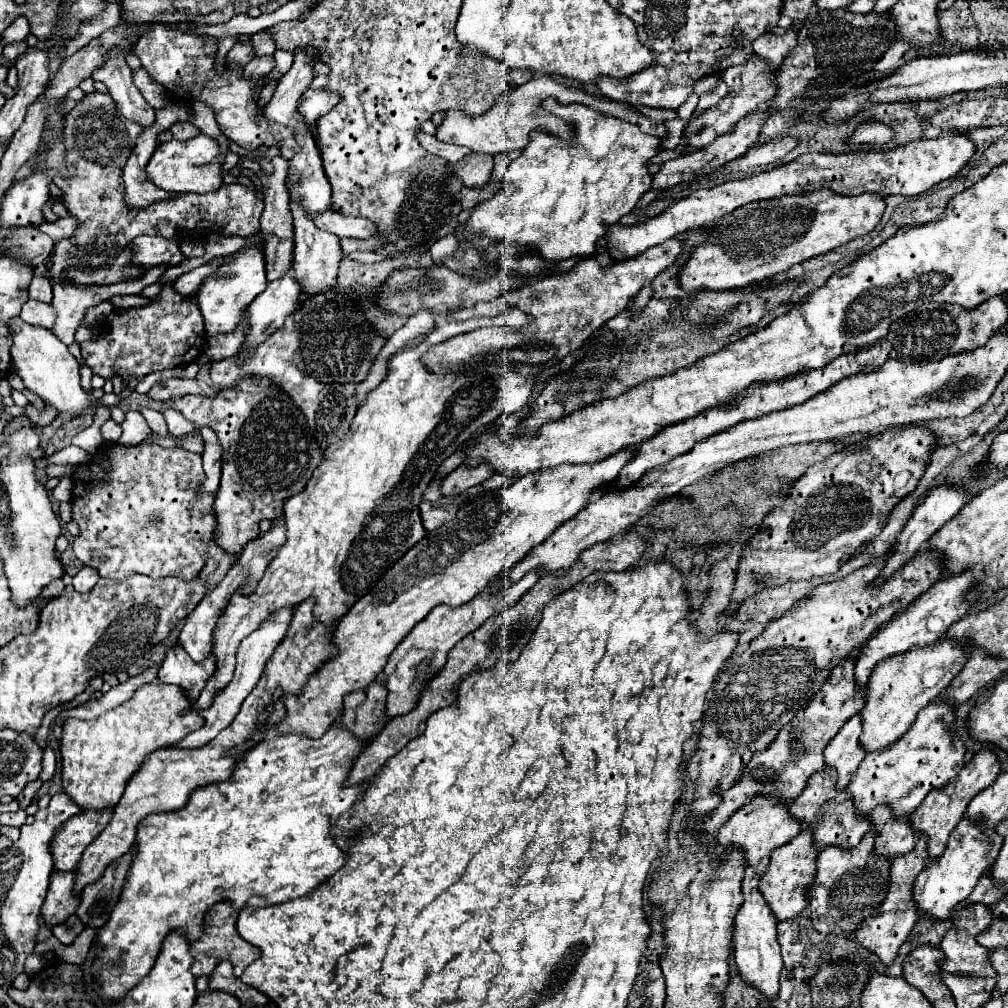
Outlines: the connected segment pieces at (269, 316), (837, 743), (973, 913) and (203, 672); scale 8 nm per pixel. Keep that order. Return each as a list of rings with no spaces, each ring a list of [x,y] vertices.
[[[292,268],[282,278],[268,282],[266,290],[248,306],[250,330],[240,352],[254,348],[254,344],[260,344],[260,340],[274,332],[274,328],[280,328],[288,312],[294,312],[294,308],[298,308],[302,294],[302,284],[294,278]]]
[[[856,714],[844,724],[844,728],[832,738],[832,742],[824,750],[826,766],[838,772],[836,790],[846,790],[852,774],[858,770],[862,758],[866,756],[862,748],[858,748],[858,736],[862,732],[860,728],[862,728],[862,720]]]
[[[970,904],[970,906],[956,912],[954,924],[952,924],[950,932],[946,932],[946,936],[940,944],[940,948],[946,956],[946,962],[942,962],[944,972],[956,974],[956,976],[970,976],[970,978],[974,978],[974,976],[996,978],[996,970],[992,968],[992,962],[990,962],[990,950],[982,948],[976,942],[976,936],[982,934],[984,930],[988,930],[990,924],[992,924],[992,912],[984,904]]]
[[[170,646],[164,664],[158,672],[158,680],[180,686],[190,696],[190,702],[196,702],[200,690],[206,686],[214,670],[216,670],[214,654],[208,654],[202,662],[194,662],[184,648]]]

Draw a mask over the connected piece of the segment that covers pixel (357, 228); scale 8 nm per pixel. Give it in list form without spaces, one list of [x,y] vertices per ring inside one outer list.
[[[324,212],[322,216],[318,216],[318,220],[314,220],[318,224],[318,228],[336,234],[338,238],[372,238],[378,228],[376,224],[370,224],[368,218],[352,218],[352,216],[344,216],[340,212]]]

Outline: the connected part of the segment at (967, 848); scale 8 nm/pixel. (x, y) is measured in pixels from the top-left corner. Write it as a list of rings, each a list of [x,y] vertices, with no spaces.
[[[962,820],[950,834],[948,846],[938,862],[930,862],[914,882],[914,904],[920,916],[930,916],[934,922],[948,920],[954,906],[970,896],[980,876],[994,864],[1002,846],[1002,838],[992,828],[982,828],[970,820]]]

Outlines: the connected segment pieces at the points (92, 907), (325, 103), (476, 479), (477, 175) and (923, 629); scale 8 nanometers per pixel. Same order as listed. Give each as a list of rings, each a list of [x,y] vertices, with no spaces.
[[[132,848],[132,852],[126,852],[122,858],[112,862],[104,870],[100,880],[88,884],[82,890],[82,904],[78,908],[78,916],[86,926],[102,928],[108,922],[114,906],[120,900],[120,892],[126,884],[126,876],[134,858],[136,848]]]
[[[306,90],[298,100],[298,112],[306,126],[312,126],[320,116],[328,114],[338,104],[338,94],[326,90]]]
[[[480,460],[478,466],[460,464],[454,472],[450,472],[442,480],[442,488],[440,490],[442,490],[444,496],[458,496],[458,494],[466,492],[468,488],[472,488],[476,484],[482,484],[492,474],[494,474],[494,468],[486,460]]]
[[[474,154],[474,156],[468,156],[466,160],[456,162],[454,174],[468,188],[484,188],[492,168],[494,168],[494,160],[490,154]]]
[[[972,568],[970,572],[958,574],[958,576],[946,576],[942,580],[938,580],[934,586],[930,586],[924,594],[920,594],[912,604],[908,604],[904,610],[896,612],[882,628],[878,628],[874,632],[874,636],[860,648],[860,652],[854,654],[854,686],[856,690],[862,690],[876,666],[876,662],[894,656],[894,654],[902,654],[908,652],[912,646],[926,646],[926,644],[934,644],[938,642],[946,628],[950,624],[954,624],[956,620],[960,620],[968,608],[974,604],[974,598],[966,598],[968,588],[972,586],[972,582],[982,578],[982,568]]]

